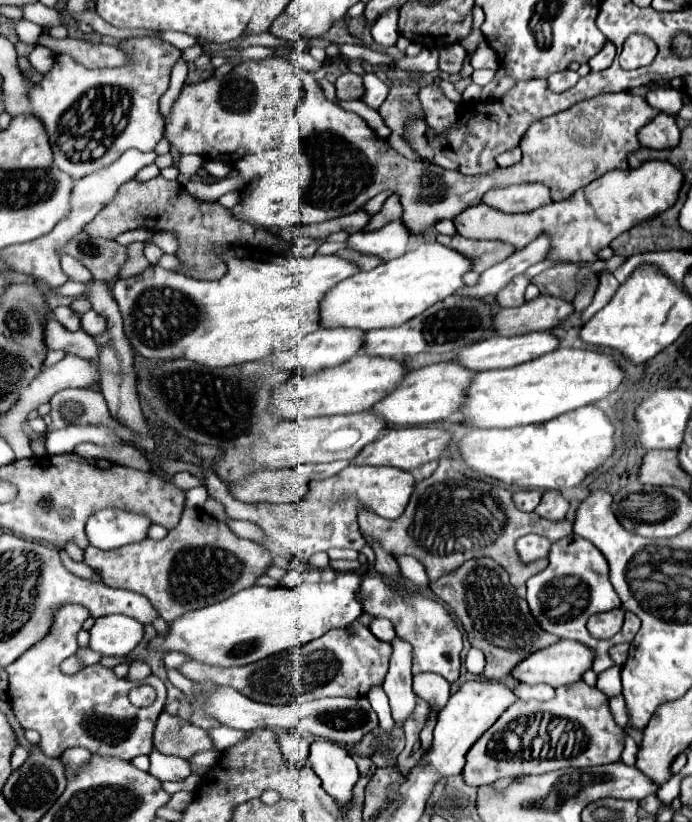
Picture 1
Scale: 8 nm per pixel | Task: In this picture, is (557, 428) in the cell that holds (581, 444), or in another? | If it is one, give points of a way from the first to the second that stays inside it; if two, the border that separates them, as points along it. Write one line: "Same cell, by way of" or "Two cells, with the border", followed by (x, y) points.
Same cell, by way of (569, 435)

